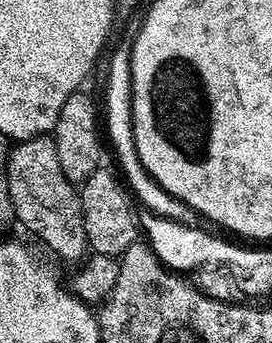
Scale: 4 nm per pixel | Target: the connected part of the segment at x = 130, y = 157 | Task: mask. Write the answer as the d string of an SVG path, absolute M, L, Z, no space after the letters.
M117 40L114 43L114 50L109 62L109 72L107 74L107 82L105 84L105 106L103 105L103 126L107 137L110 149L111 146L117 156L119 166L121 168L120 173L125 179L126 185L130 188L130 191L134 194L134 197L139 201L142 201L142 205L150 210L155 204L155 198L161 200L159 204L163 204L163 210L169 208L169 202L165 198L164 189L160 187L151 175L144 168L144 164L140 160L140 156L137 154L136 140L135 140L135 127L134 120L132 118L132 70L131 70L131 58L132 58L132 46L135 42L127 42L127 40Z

